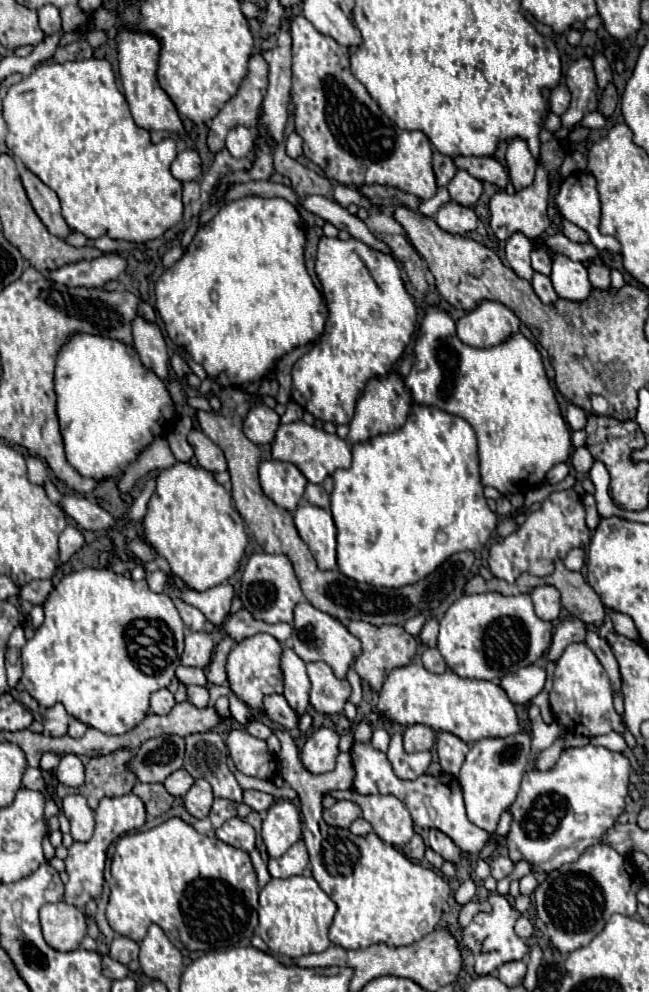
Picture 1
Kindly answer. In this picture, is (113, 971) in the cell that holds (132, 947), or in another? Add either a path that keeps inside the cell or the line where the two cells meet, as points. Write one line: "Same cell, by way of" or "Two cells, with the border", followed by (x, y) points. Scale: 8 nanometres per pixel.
Two cells, with the border (108, 955), (111, 958), (113, 958), (113, 960), (116, 960), (117, 962), (120, 962), (121, 964), (128, 966)

